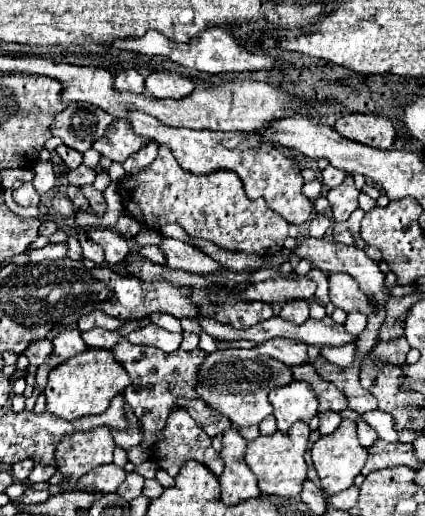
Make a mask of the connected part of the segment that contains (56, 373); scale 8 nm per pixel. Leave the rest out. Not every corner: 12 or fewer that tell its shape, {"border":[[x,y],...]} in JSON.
{"border":[[108,349],[50,371],[46,411],[100,415],[130,377]]}

